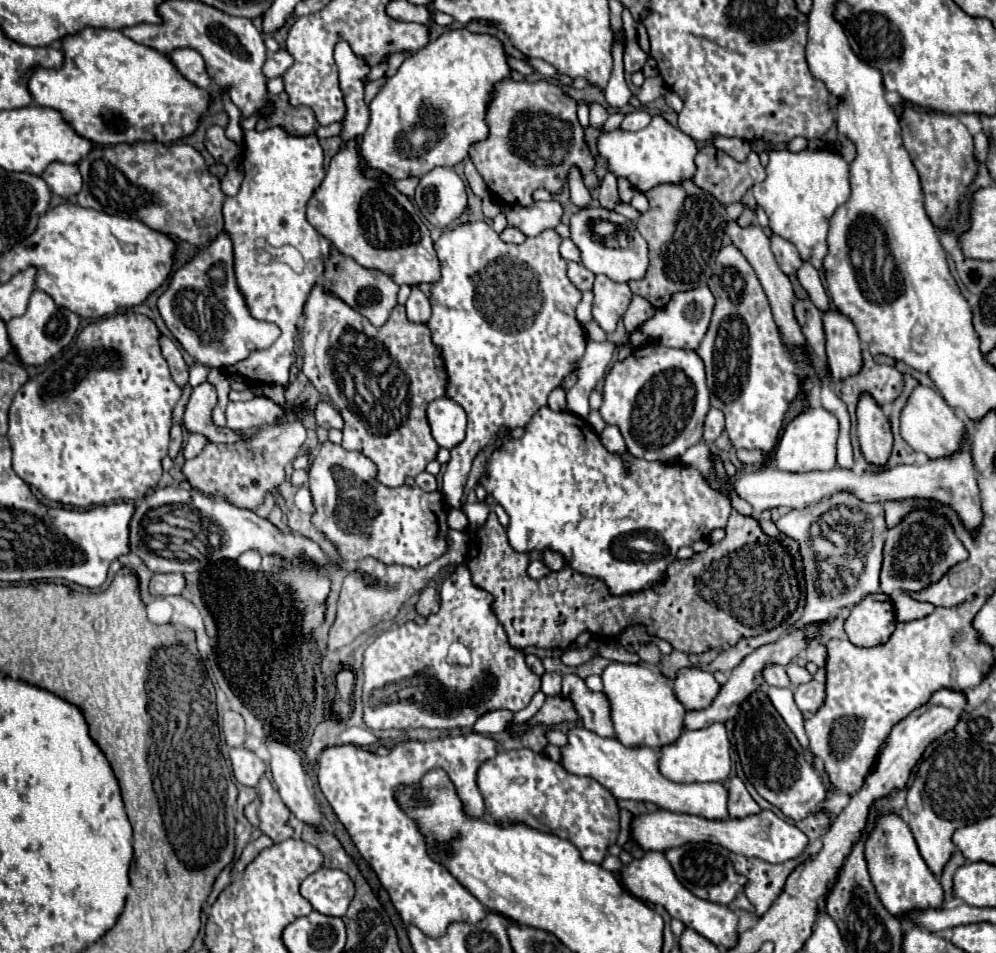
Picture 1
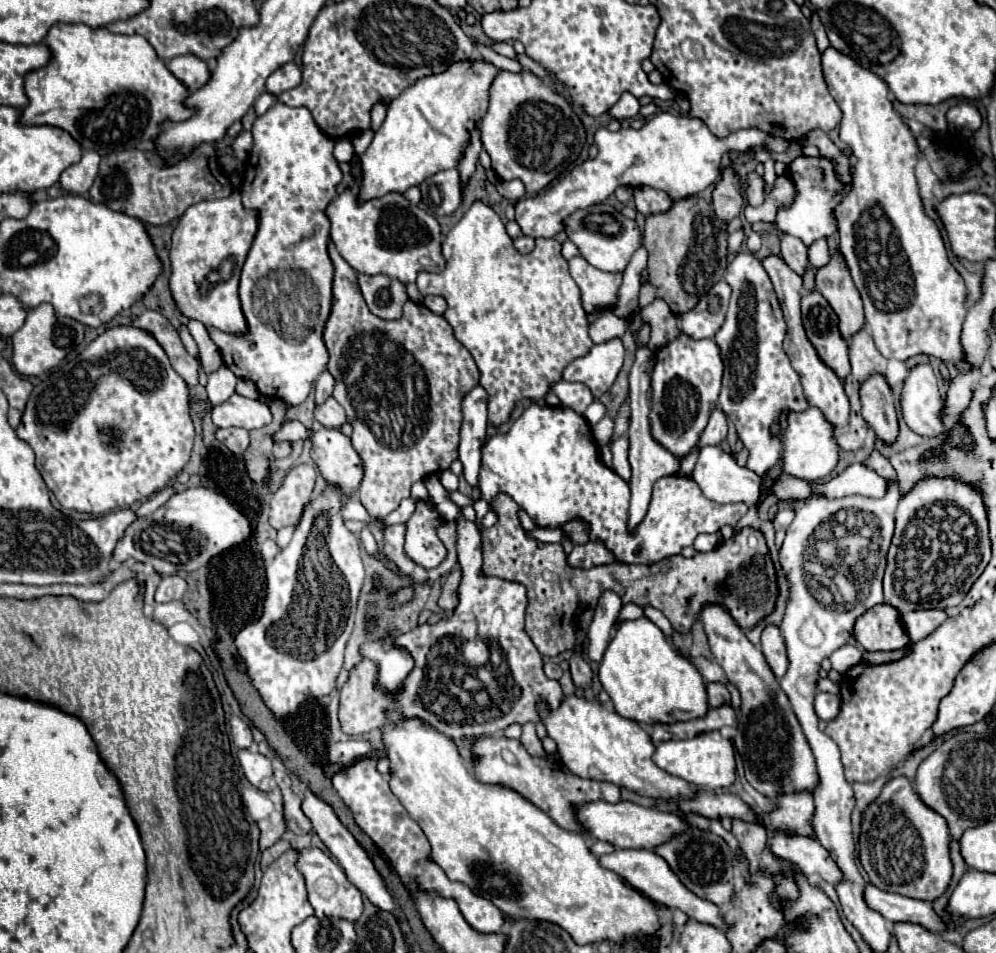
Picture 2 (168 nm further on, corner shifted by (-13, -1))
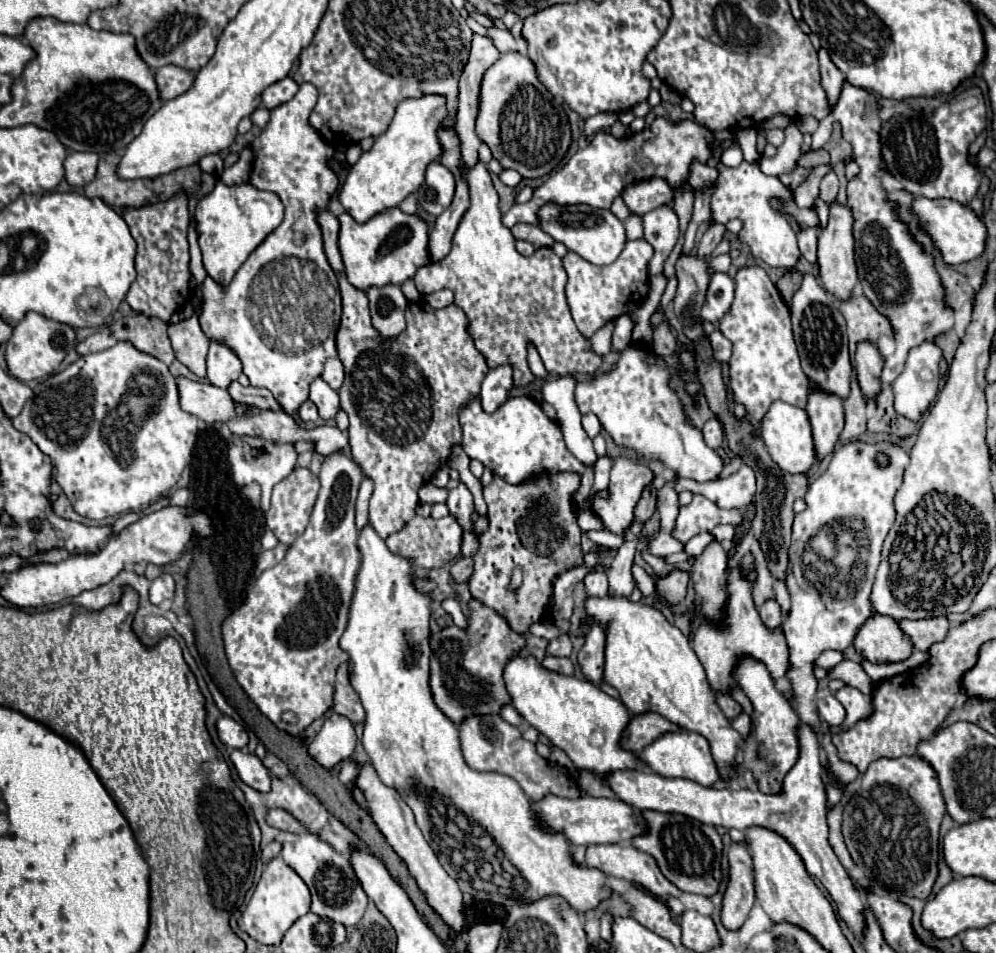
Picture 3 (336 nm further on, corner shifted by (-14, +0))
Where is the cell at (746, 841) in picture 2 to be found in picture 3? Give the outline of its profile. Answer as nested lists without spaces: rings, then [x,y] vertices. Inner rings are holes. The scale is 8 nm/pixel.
[[[746,840],[734,842],[728,852],[730,882],[722,900],[722,924],[728,930],[738,930],[750,908],[754,906],[754,866]]]

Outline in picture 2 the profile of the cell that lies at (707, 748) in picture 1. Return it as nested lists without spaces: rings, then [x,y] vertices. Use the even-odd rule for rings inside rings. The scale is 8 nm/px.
[[[719,731],[701,733],[683,741],[663,741],[655,747],[653,763],[699,789],[725,789],[735,781],[735,751],[731,741],[721,737]]]

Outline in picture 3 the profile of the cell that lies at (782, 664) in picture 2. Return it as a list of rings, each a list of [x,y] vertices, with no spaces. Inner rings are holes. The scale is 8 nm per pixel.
[[[776,600],[764,602],[764,606],[758,612],[768,630],[778,630],[782,626],[782,614],[780,614],[780,606]]]

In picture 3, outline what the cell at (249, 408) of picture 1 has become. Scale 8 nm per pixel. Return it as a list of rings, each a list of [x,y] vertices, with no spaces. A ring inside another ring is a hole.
[[[178,378],[178,390],[182,410],[198,416],[204,422],[228,422],[248,412],[244,402],[232,400],[228,390],[216,388],[212,384]]]

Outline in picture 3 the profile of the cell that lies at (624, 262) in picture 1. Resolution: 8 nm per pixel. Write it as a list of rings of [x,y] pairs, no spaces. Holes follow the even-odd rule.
[[[546,204],[540,208],[538,216],[540,216],[540,228],[544,232],[548,232],[556,242],[562,242],[568,250],[576,252],[584,260],[598,266],[612,264],[620,256],[628,240],[624,224],[610,210],[600,210],[586,204],[578,204],[578,206]]]

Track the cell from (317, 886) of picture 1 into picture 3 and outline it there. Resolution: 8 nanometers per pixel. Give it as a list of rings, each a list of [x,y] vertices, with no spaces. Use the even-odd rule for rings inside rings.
[[[270,810],[266,816],[266,822],[270,822],[270,826],[278,826],[286,832],[294,832],[298,834],[296,842],[286,842],[282,848],[282,858],[284,862],[306,882],[306,886],[312,892],[312,912],[322,916],[322,918],[330,918],[334,922],[340,922],[344,926],[354,926],[360,922],[366,904],[368,904],[368,896],[364,894],[360,882],[356,880],[354,872],[348,866],[348,858],[338,854],[330,844],[322,842],[322,840],[314,840],[314,834],[302,830],[302,826],[284,810]]]

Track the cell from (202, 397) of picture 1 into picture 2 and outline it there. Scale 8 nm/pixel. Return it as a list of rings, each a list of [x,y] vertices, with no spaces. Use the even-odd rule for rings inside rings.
[[[221,365],[217,371],[209,373],[209,379],[207,379],[207,397],[209,397],[211,405],[227,401],[235,393],[235,383],[237,383],[237,377],[225,365]]]

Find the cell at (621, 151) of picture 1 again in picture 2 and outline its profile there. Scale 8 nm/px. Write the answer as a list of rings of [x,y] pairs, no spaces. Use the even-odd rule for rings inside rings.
[[[657,113],[647,119],[641,129],[619,129],[609,131],[607,127],[597,129],[595,145],[599,153],[593,159],[581,161],[571,173],[563,175],[553,187],[547,187],[541,195],[527,197],[515,205],[515,221],[527,237],[555,237],[563,231],[563,219],[591,205],[605,201],[621,185],[639,187],[649,185],[665,191],[671,199],[685,199],[695,195],[717,181],[721,157],[727,151],[747,151],[765,141],[761,129],[741,129],[725,139],[717,139],[701,119],[689,115]]]

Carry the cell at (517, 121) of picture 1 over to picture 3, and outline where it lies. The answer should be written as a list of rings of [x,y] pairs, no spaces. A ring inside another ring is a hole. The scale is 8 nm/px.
[[[518,52],[502,54],[500,60],[486,70],[476,130],[502,168],[512,168],[530,180],[550,174],[572,144],[572,130],[562,104],[558,104],[540,82],[532,60]]]

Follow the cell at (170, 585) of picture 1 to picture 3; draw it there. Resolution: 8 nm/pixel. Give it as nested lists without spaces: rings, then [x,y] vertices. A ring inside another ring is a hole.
[[[160,574],[150,586],[150,602],[158,606],[164,600],[172,600],[174,598],[174,590],[176,590],[174,578],[170,574]]]

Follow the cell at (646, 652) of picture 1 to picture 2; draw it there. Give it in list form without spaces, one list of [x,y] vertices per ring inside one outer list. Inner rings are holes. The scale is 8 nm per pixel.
[[[705,657],[691,659],[691,661],[695,663],[695,667],[699,669],[699,673],[703,675],[703,679],[705,679],[707,683],[711,683],[711,681],[717,681],[717,683],[725,683],[725,685],[727,685],[727,677],[725,677],[723,669],[721,669],[717,663],[713,663],[713,661],[705,659]]]

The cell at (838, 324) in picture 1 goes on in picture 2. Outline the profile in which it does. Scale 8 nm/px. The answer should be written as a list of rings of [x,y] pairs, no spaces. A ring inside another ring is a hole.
[[[841,251],[831,253],[829,263],[817,269],[815,275],[817,291],[829,301],[839,317],[839,329],[845,339],[863,329],[865,315],[859,291],[853,285],[849,275],[849,267],[841,255]]]

